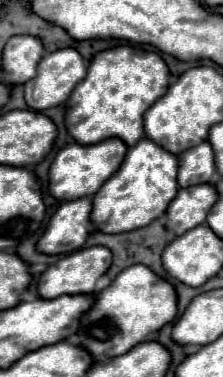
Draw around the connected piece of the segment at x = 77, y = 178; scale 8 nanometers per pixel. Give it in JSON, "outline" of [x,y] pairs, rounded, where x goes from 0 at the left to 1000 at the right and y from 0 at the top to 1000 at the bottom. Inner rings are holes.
{"outline":[[[480,366],[444,382],[372,387],[309,382],[274,393],[220,446],[220,504],[256,531],[345,531],[372,520],[417,520],[435,504],[534,451],[570,408],[570,382],[534,366]]]}

